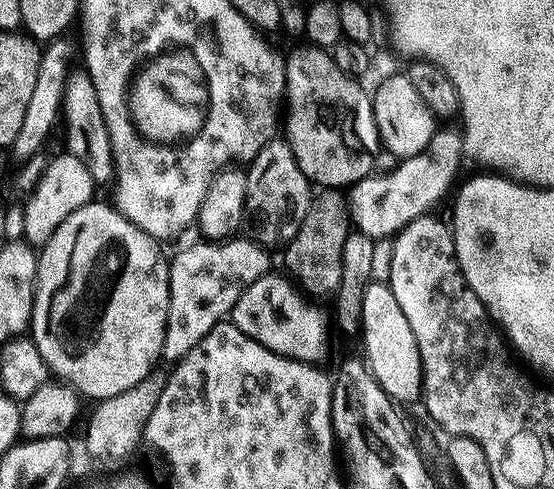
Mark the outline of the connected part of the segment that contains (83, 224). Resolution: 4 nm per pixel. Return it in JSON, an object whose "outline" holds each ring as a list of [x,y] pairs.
{"outline":[[[108,203],[84,204],[67,222],[63,222],[51,234],[49,241],[40,249],[37,258],[37,289],[33,292],[33,318],[31,321],[31,338],[43,354],[45,365],[58,381],[64,382],[73,388],[82,397],[90,396],[93,402],[100,402],[107,398],[115,398],[115,394],[123,394],[123,390],[131,390],[143,378],[147,378],[154,371],[156,362],[163,356],[165,347],[165,327],[167,326],[167,310],[169,309],[169,266],[166,257],[161,257],[162,245],[148,236],[139,226],[135,226],[127,217],[114,210]]]}

